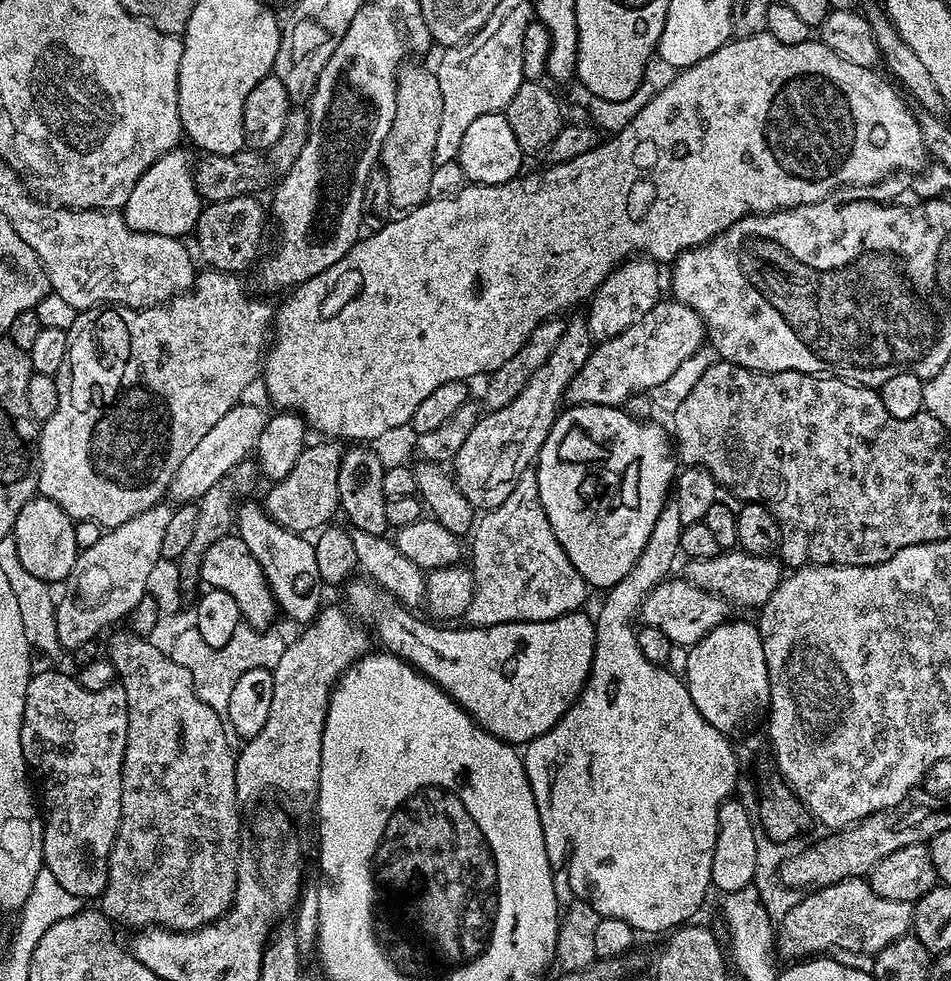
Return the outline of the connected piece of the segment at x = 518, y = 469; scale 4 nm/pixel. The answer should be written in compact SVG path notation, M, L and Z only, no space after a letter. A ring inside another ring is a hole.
M583 315L574 317L572 321L569 319L564 325L562 338L558 338L558 346L554 346L554 350L550 350L550 358L546 358L546 362L530 374L530 382L526 382L522 394L518 394L510 406L502 406L502 410L488 410L481 415L466 442L462 442L462 450L458 450L454 461L458 490L473 508L491 510L502 506L510 490L514 490L518 478L533 467L562 411L570 382L574 382L574 374L586 366L586 358L590 358L593 347L587 319Z

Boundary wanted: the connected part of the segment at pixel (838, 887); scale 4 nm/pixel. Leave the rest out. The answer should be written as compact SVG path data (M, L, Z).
M864 878L834 882L801 896L804 897L801 900L799 897L783 913L784 925L780 924L775 933L775 951L780 951L788 962L816 958L833 950L875 957L876 953L890 946L890 942L912 932L913 905L874 894L871 883Z

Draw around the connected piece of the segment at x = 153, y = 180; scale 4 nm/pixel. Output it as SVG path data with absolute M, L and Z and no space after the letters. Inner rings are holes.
M173 150L162 154L138 178L134 190L130 190L130 198L126 198L122 215L130 230L138 230L146 234L162 234L184 238L195 233L196 223L200 217L202 201L196 192L196 177L193 172L194 164L181 150Z

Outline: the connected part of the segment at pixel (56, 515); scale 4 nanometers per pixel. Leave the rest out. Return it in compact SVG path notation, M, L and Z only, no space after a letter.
M39 494L33 496L14 522L10 535L17 543L18 559L34 578L45 582L64 582L74 567L78 549L75 544L75 523L72 517L54 502Z

